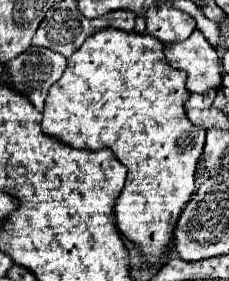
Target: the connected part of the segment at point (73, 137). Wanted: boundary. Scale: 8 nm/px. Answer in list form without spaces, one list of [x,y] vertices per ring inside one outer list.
[[[115,28],[95,32],[73,56],[67,58],[63,76],[49,90],[41,122],[45,134],[75,148],[99,150],[107,146],[113,150],[115,158],[127,166],[127,182],[115,202],[115,220],[119,232],[135,242],[135,246],[145,254],[147,264],[157,262],[171,244],[177,218],[195,192],[195,170],[205,144],[205,130],[195,128],[183,108],[185,100],[191,96],[185,88],[187,74],[167,64],[163,48],[165,44],[149,34],[123,32]]]

